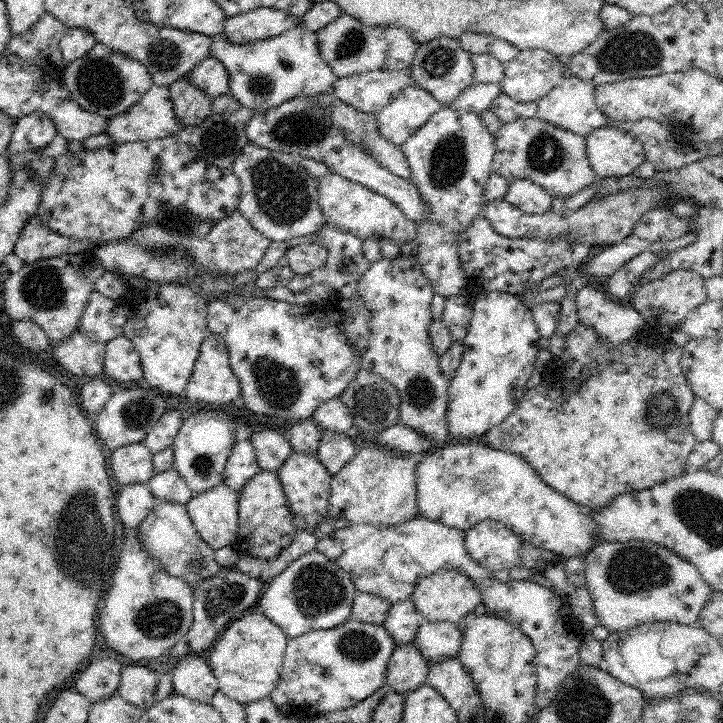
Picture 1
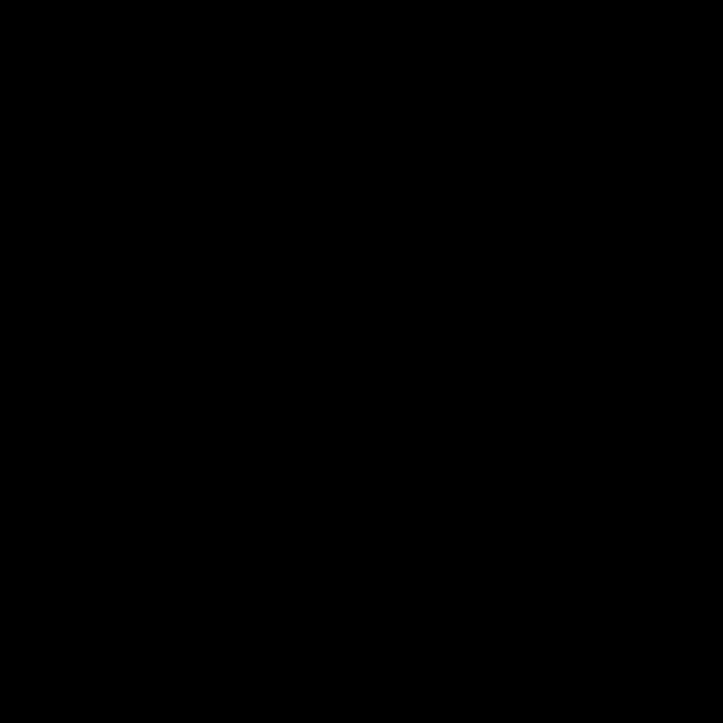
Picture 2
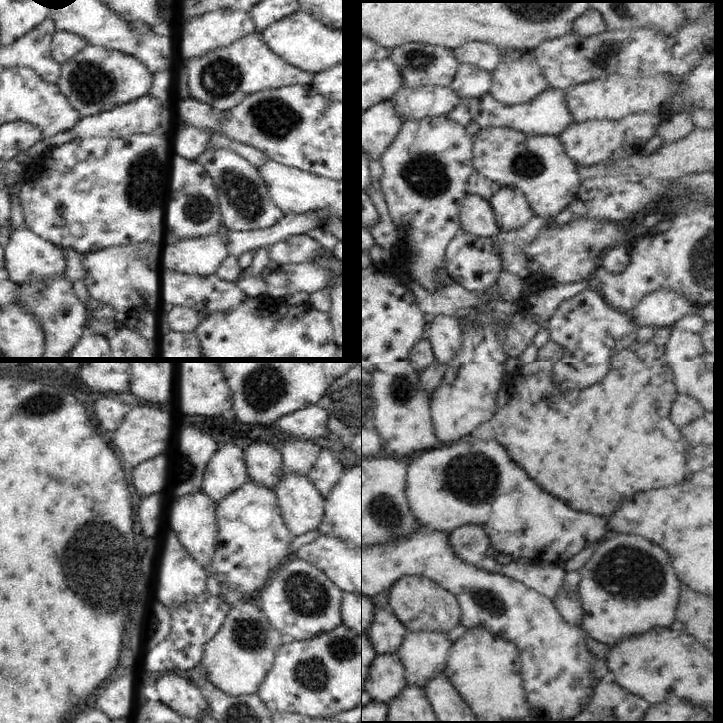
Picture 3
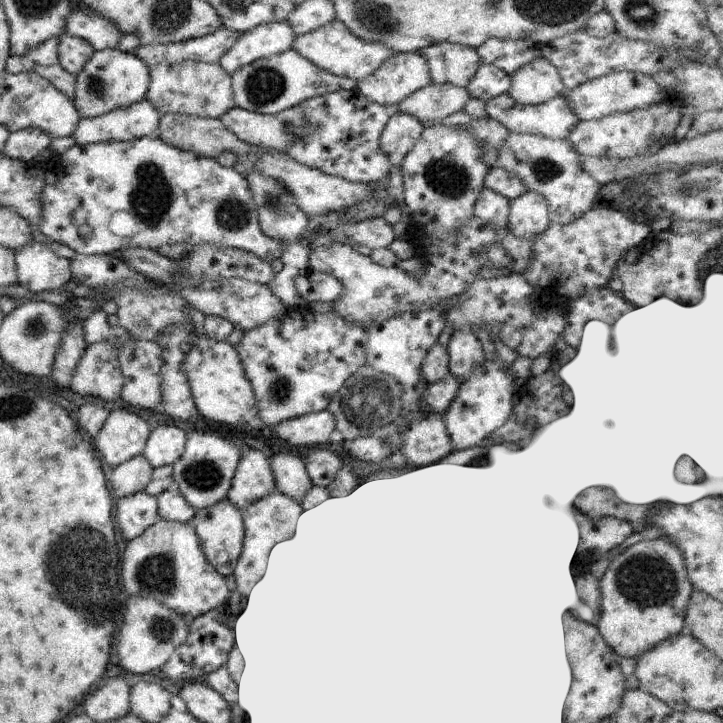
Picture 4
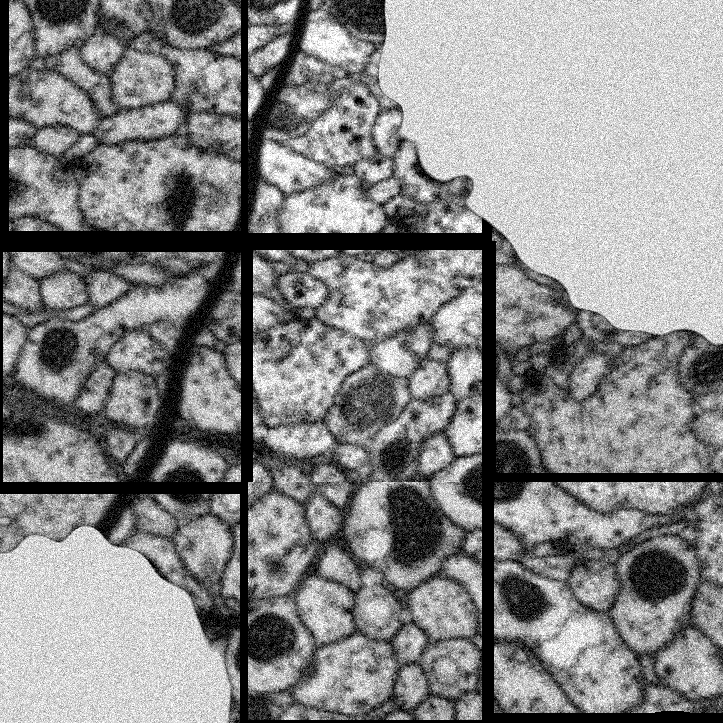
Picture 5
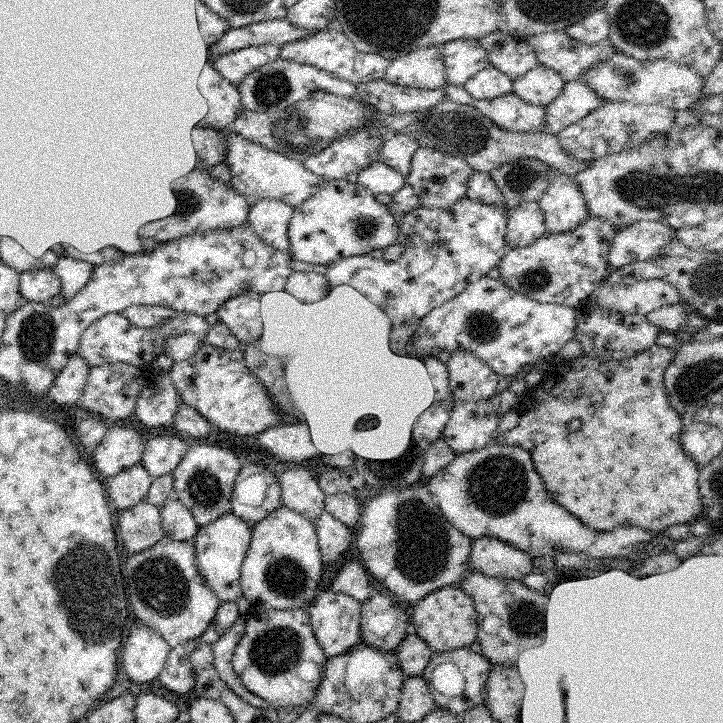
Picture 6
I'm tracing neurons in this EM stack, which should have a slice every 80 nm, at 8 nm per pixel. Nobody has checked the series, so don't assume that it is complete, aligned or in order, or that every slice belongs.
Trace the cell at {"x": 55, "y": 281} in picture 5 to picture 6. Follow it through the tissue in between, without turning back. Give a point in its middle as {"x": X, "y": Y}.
{"x": 38, "y": 287}

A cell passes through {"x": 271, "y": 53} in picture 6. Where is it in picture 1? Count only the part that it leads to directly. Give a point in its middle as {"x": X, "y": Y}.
{"x": 260, "y": 24}

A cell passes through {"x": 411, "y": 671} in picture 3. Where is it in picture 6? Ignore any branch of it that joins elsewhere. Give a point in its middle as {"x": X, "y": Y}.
{"x": 475, "y": 668}

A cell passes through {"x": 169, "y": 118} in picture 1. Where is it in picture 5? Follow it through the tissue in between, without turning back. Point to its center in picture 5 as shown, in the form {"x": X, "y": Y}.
{"x": 158, "y": 121}

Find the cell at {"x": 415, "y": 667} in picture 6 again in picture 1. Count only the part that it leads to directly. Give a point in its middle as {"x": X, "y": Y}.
{"x": 402, "y": 620}

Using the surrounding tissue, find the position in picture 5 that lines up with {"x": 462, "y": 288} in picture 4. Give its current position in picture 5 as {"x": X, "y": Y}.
{"x": 461, "y": 293}

